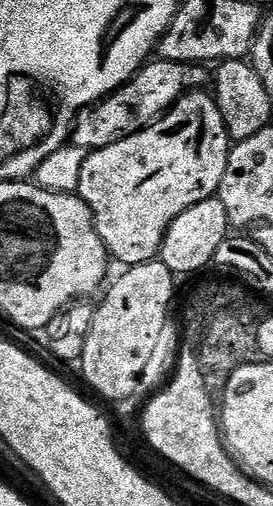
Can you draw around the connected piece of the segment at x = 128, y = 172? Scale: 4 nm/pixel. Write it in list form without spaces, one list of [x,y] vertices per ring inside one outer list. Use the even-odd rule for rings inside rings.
[[[200,89],[198,91],[187,92],[166,115],[162,115],[156,123],[149,124],[141,133],[133,133],[133,137],[125,137],[125,141],[117,141],[117,145],[109,145],[100,151],[90,152],[84,165],[81,166],[77,194],[79,198],[85,201],[85,205],[89,205],[89,209],[93,213],[93,221],[95,222],[97,233],[104,245],[107,246],[108,256],[114,262],[116,259],[117,262],[123,263],[122,265],[126,265],[127,267],[136,267],[142,263],[150,263],[158,260],[163,250],[163,242],[167,236],[169,225],[173,225],[173,221],[177,221],[177,217],[181,217],[181,213],[185,213],[185,209],[189,209],[201,201],[212,198],[218,192],[221,185],[221,177],[225,177],[225,165],[227,164],[227,158],[229,157],[232,146],[233,141],[227,135],[225,121],[221,117],[221,109],[215,104],[214,94]]]

